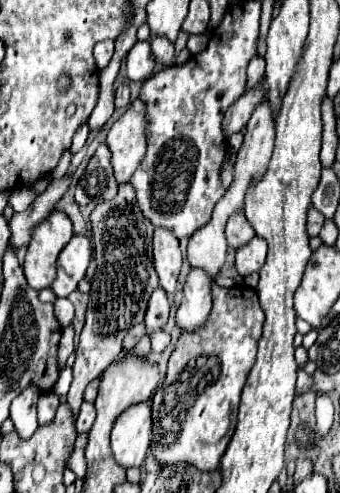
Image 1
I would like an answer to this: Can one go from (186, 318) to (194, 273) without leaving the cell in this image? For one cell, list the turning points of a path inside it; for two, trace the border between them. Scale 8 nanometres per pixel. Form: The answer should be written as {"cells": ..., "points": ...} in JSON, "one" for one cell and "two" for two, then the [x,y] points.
{"cells":"one","points":[[191,316]]}

